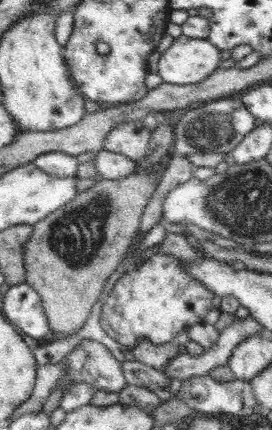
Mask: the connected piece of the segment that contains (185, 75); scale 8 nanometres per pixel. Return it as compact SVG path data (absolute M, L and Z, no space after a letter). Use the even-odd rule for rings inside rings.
M183 34L163 52L158 74L172 85L194 85L215 72L221 61L220 51L203 38Z

